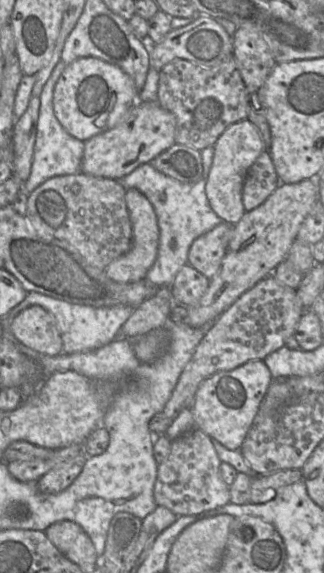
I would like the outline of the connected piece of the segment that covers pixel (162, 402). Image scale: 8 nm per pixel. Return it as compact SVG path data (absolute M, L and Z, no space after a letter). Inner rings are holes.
M167 323L170 335L168 351L151 364L139 361L130 342L125 339L115 339L93 351L61 353L53 357L37 353L17 342L20 351L41 367L41 374L28 377L20 388L23 401L25 397L37 393L46 379L57 372L73 371L91 381L117 384L101 426L109 433L108 448L101 455L87 457L81 473L67 489L57 494L46 494L51 496L46 500L51 504L44 506L44 511L38 513L57 514L48 527L62 520L77 523L87 533L97 555L101 557L105 551L110 522L117 513L131 513L143 520L156 509L158 505L154 499L154 485L158 464L153 456L155 436L149 430L149 422L153 416L162 413L183 369L211 325L194 328L187 323Z

